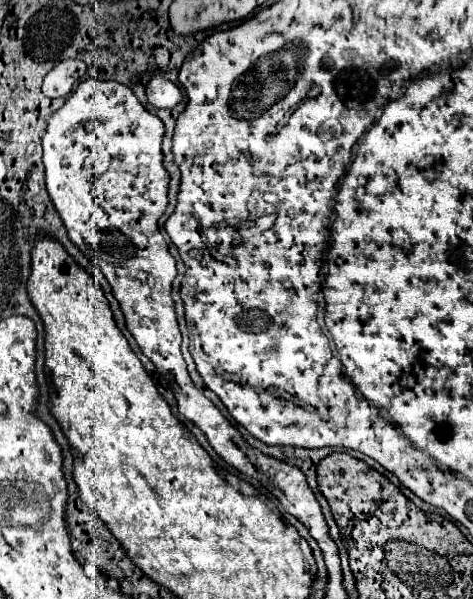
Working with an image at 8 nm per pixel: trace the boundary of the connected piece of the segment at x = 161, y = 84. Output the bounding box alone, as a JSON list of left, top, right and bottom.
[146,75,182,109]

